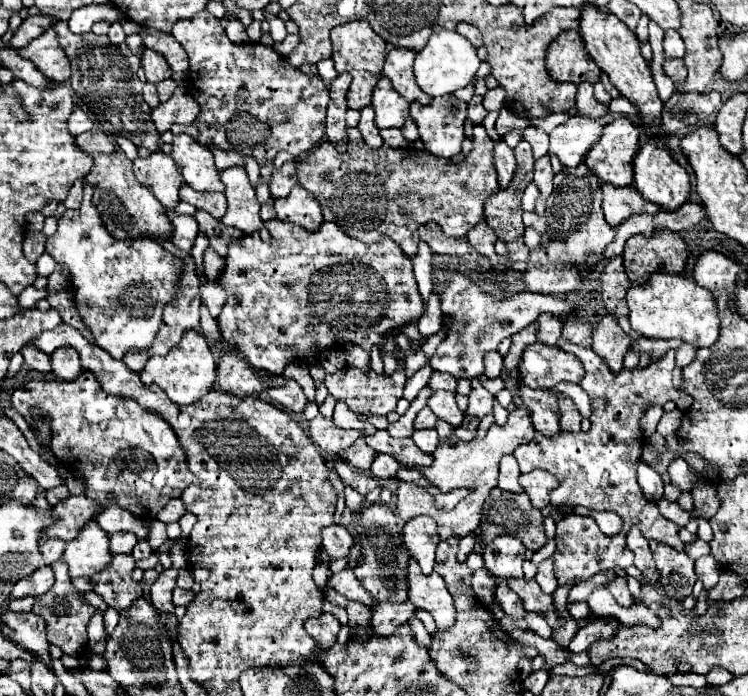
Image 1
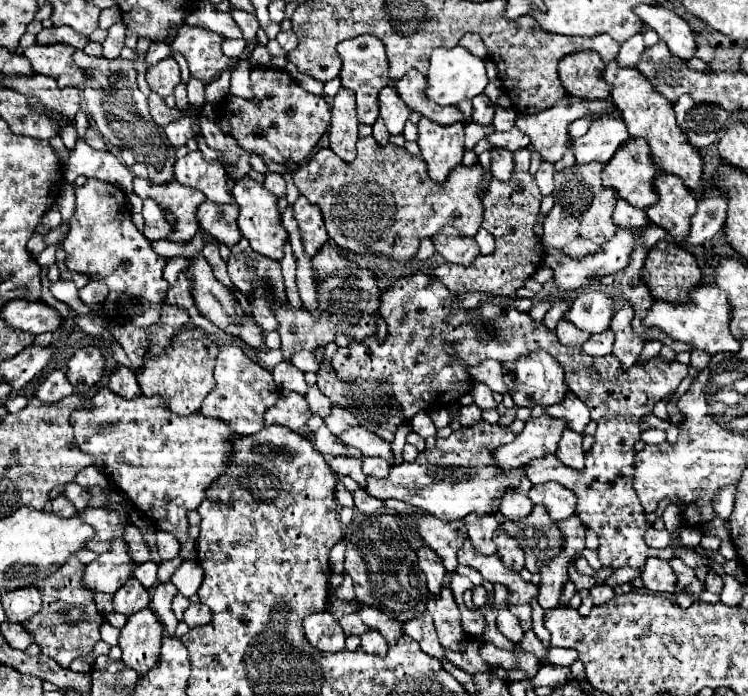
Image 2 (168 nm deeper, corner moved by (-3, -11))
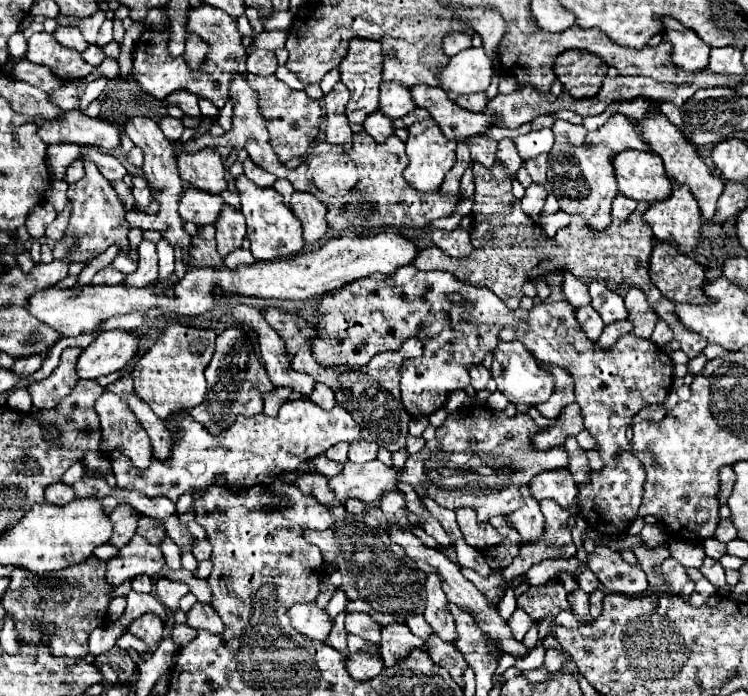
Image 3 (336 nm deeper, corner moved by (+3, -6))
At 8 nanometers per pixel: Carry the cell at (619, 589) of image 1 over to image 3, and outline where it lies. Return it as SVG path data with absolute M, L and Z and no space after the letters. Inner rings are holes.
M597 590L597 592L593 592L591 596L589 596L589 600L591 600L591 618L595 620L595 618L599 618L601 616L601 610L603 610L603 592L601 590Z

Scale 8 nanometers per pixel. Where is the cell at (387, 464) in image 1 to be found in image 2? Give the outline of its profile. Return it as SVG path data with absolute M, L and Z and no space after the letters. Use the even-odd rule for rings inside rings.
M363 457L363 473L367 477L383 479L385 475L389 475L389 469L391 469L391 465L381 457Z

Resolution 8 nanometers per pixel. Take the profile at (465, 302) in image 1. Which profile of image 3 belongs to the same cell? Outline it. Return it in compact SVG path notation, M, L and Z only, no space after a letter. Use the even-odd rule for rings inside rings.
M591 282L589 292L591 292L591 298L593 298L591 306L597 310L597 314L601 316L601 320L605 324L611 324L611 322L617 322L617 320L627 320L627 308L625 308L625 302L619 294L611 292L601 282Z

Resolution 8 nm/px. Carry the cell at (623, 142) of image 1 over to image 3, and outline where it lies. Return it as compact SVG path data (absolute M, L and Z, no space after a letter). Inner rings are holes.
M625 150L613 158L619 192L637 202L657 202L671 196L671 180L653 152Z

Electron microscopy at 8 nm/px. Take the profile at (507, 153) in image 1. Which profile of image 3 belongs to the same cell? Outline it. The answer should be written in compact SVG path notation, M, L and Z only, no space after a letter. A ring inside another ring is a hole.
M473 136L469 142L469 152L471 152L471 158L479 164L483 164L485 168L491 168L497 160L495 152L497 152L497 140L491 140L491 138L485 138L485 136Z

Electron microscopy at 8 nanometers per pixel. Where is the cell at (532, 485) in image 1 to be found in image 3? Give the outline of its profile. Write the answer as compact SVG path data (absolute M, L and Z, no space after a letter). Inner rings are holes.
M557 468L557 470L541 472L541 474L533 476L529 488L531 488L531 494L535 496L535 500L541 502L545 498L551 498L561 508L569 508L569 504L573 502L575 494L577 494L577 484L571 478L567 468Z

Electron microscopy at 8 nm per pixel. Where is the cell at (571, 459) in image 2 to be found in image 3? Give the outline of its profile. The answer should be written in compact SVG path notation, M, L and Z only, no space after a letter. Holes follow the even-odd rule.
M567 438L565 450L569 452L569 466L567 466L567 470L573 474L577 484L587 484L589 476L591 476L591 468L589 468L589 460L587 460L585 450L577 444L575 438Z

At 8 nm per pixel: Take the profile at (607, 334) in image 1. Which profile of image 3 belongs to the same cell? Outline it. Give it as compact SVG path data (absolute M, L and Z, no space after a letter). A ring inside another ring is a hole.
M631 288L625 296L625 304L629 310L629 322L633 322L633 336L651 338L651 332L659 320L659 316L651 310L645 294L639 288Z

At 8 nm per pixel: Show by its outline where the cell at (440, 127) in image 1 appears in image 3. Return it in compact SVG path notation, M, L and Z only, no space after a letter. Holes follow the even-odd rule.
M433 118L415 122L407 130L409 130L407 156L409 156L411 162L405 168L403 176L415 190L419 190L419 192L435 192L435 190L439 190L447 170L451 170L451 166L455 164L455 146L457 146L457 142L445 138L445 134L441 132L441 128L437 126L437 122Z

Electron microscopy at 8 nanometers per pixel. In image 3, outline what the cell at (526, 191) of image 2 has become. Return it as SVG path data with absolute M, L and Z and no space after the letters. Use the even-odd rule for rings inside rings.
M473 162L473 180L475 180L475 198L473 198L473 228L471 228L471 244L473 252L467 258L451 258L443 254L437 246L429 246L421 250L415 260L419 270L441 270L453 274L457 280L493 290L509 308L519 308L523 298L523 284L527 280L543 278L551 272L571 272L577 278L589 278L599 282L613 282L613 284L629 284L641 288L651 304L651 308L665 320L671 330L675 332L675 340L681 344L681 350L689 358L697 358L705 346L709 344L699 334L689 332L677 318L675 318L675 302L665 300L657 286L651 284L649 278L649 258L653 250L655 236L651 226L643 222L643 212L651 206L647 202L639 202L637 210L627 218L619 220L613 218L611 226L605 230L589 230L581 216L573 216L571 224L563 230L563 236L557 236L557 246L553 238L547 238L539 224L529 218L521 210L521 202L511 192L511 178L505 174L503 164L495 164L485 168L478 162Z

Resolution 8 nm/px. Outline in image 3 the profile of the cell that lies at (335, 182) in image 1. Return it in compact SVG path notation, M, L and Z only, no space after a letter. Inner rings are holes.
M365 132L353 136L353 148L341 152L327 142L317 142L309 156L303 158L295 170L287 168L287 180L299 192L309 192L327 206L329 228L343 236L361 236L365 232L379 232L383 228L425 228L429 222L451 216L459 202L459 196L441 196L441 192L423 194L411 188L405 178L405 144L393 134L383 144L375 144ZM341 162L353 164L359 180L349 188L349 180L337 178Z

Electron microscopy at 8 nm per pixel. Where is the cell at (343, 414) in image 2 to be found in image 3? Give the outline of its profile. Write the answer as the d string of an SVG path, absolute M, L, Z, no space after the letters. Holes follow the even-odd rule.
M315 384L315 386L313 386L313 392L309 394L309 398L311 398L315 404L323 406L325 410L331 410L331 408L335 406L335 394L333 394L333 390L331 390L329 386L325 386L325 384Z

